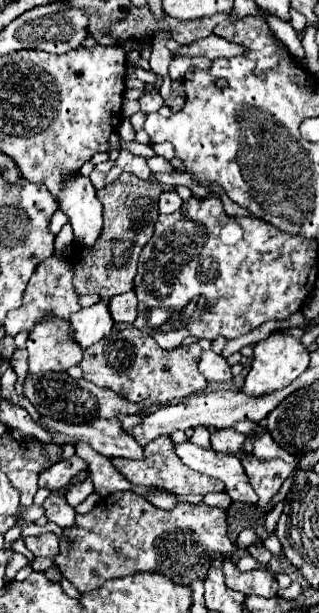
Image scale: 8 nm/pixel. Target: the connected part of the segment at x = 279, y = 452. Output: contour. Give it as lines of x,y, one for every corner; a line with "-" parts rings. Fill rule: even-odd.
264,433
262,437
258,437
258,439
254,441
254,451
252,451
252,455
258,457
258,459
284,459
286,463
290,463
290,465
294,465
294,467
299,463
296,456
290,455
290,453
286,453
282,447
278,447
268,433

